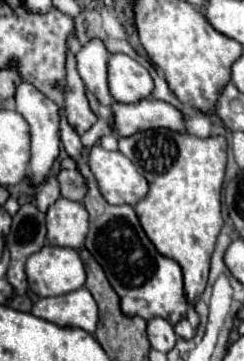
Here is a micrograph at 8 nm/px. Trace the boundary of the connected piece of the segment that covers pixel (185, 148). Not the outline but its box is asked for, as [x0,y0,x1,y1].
[119,128,227,302]

